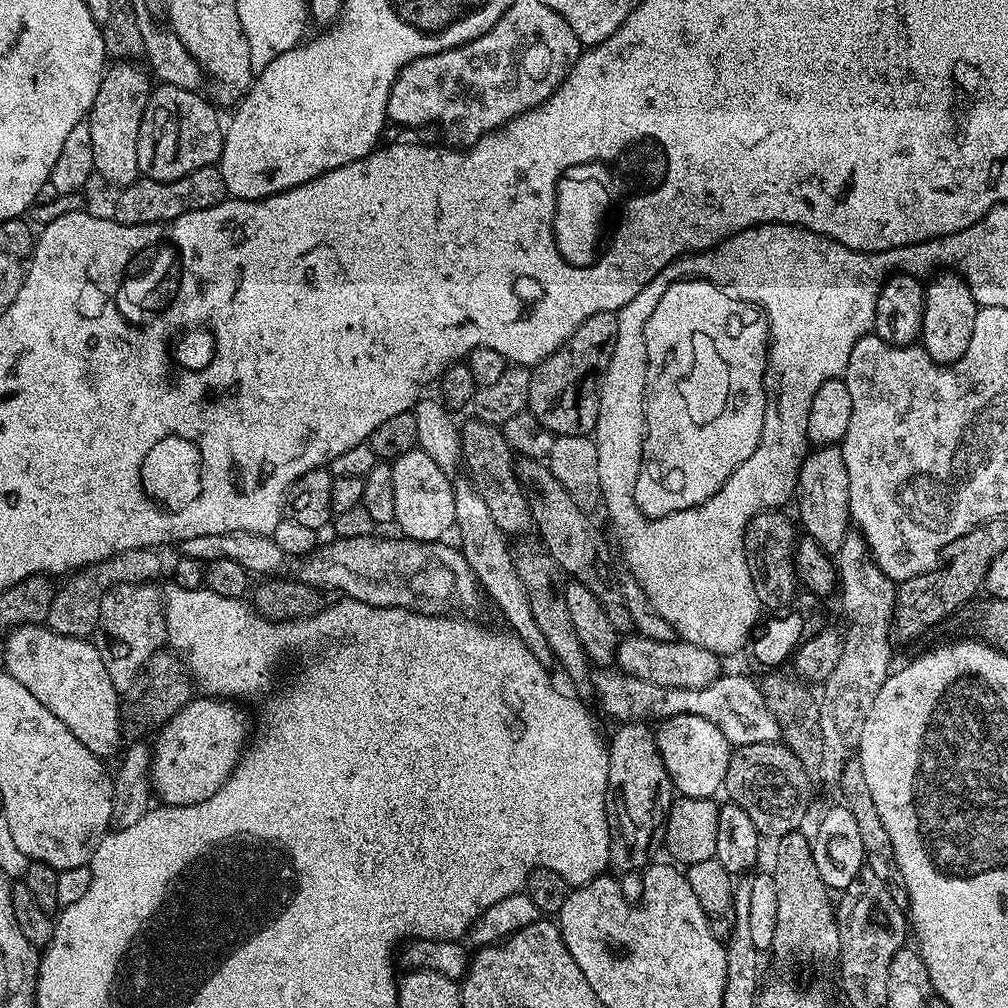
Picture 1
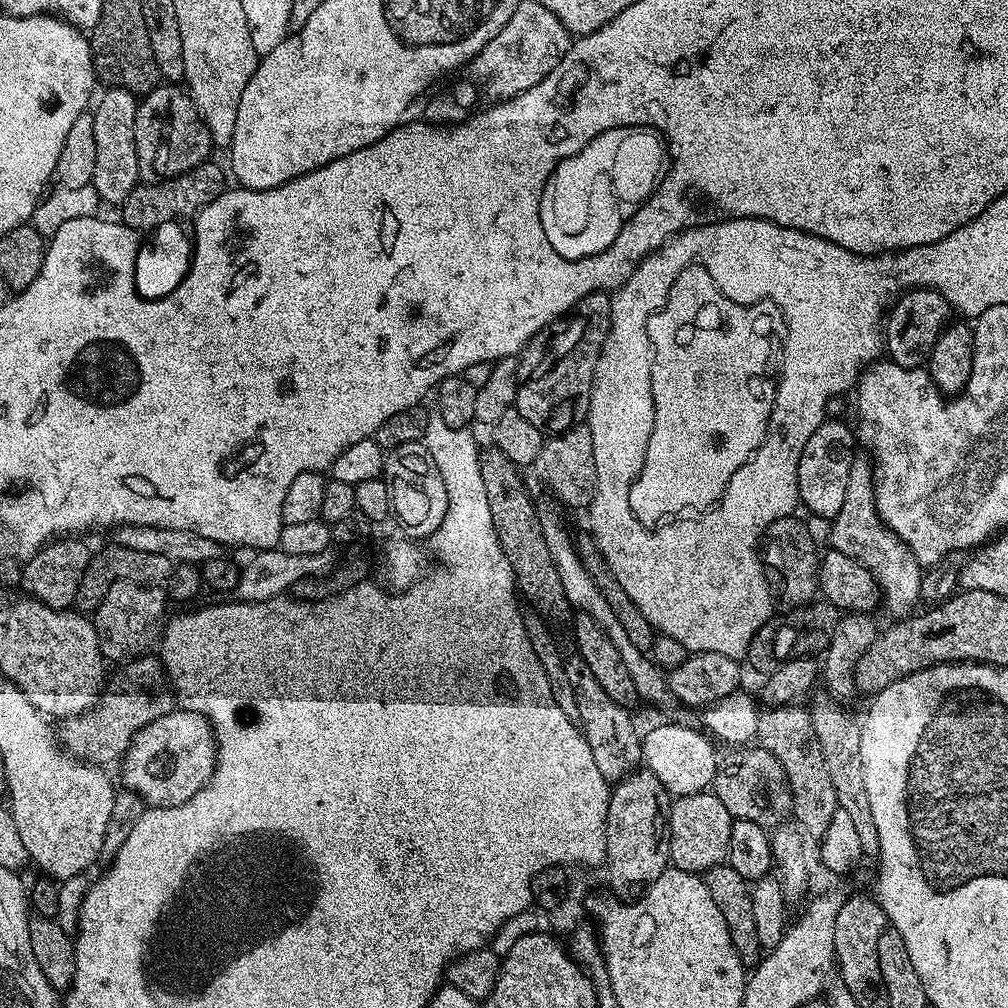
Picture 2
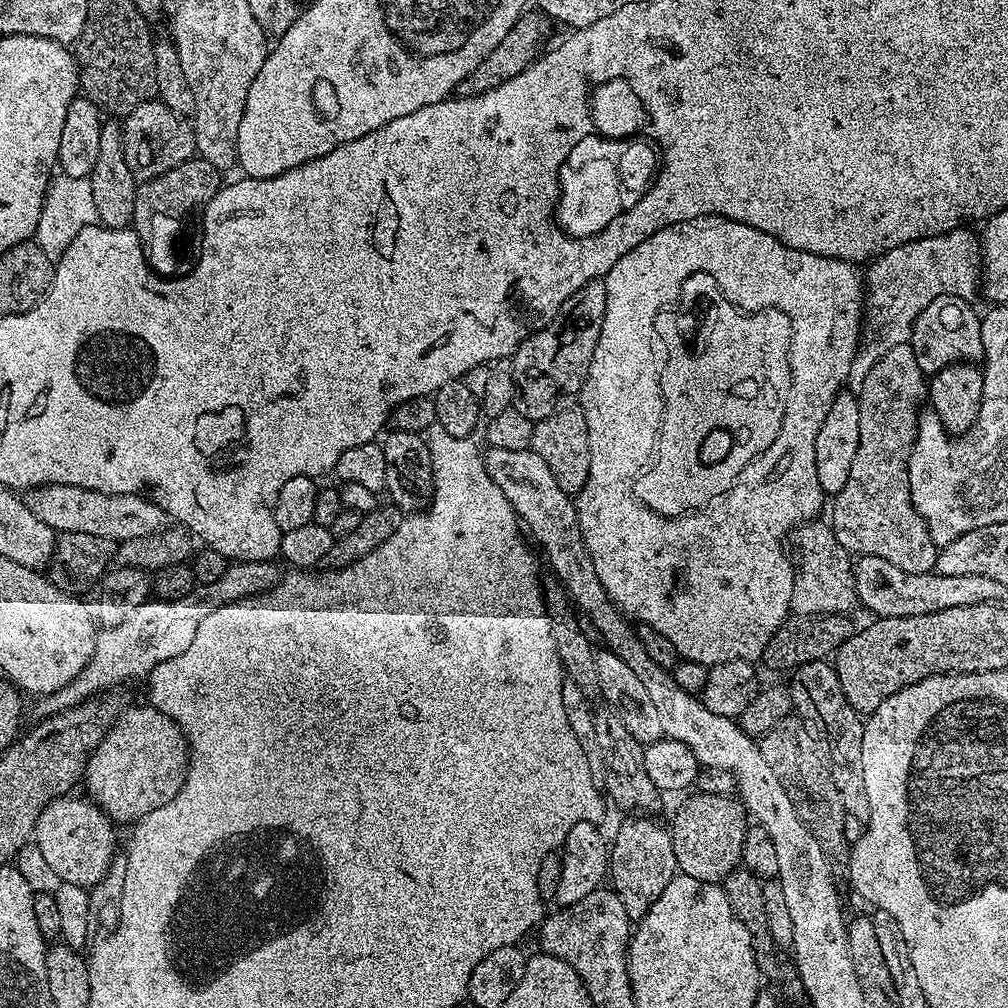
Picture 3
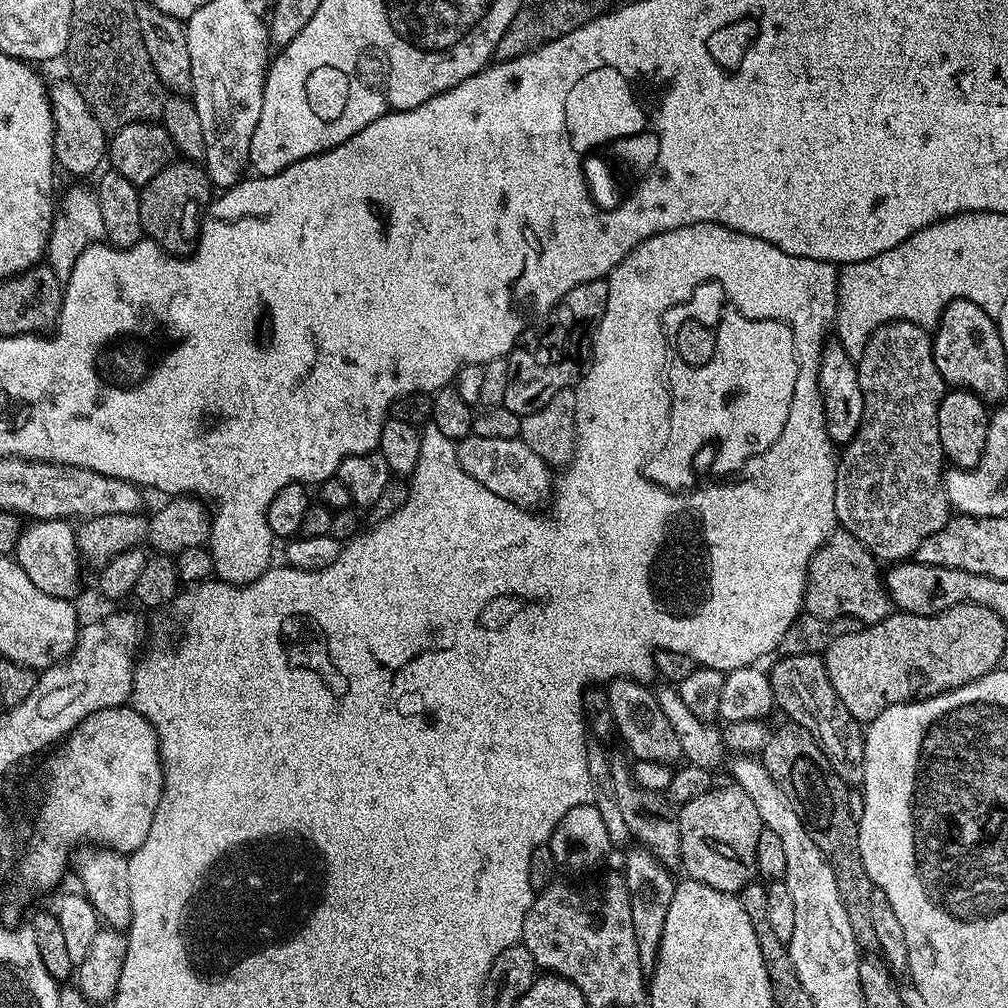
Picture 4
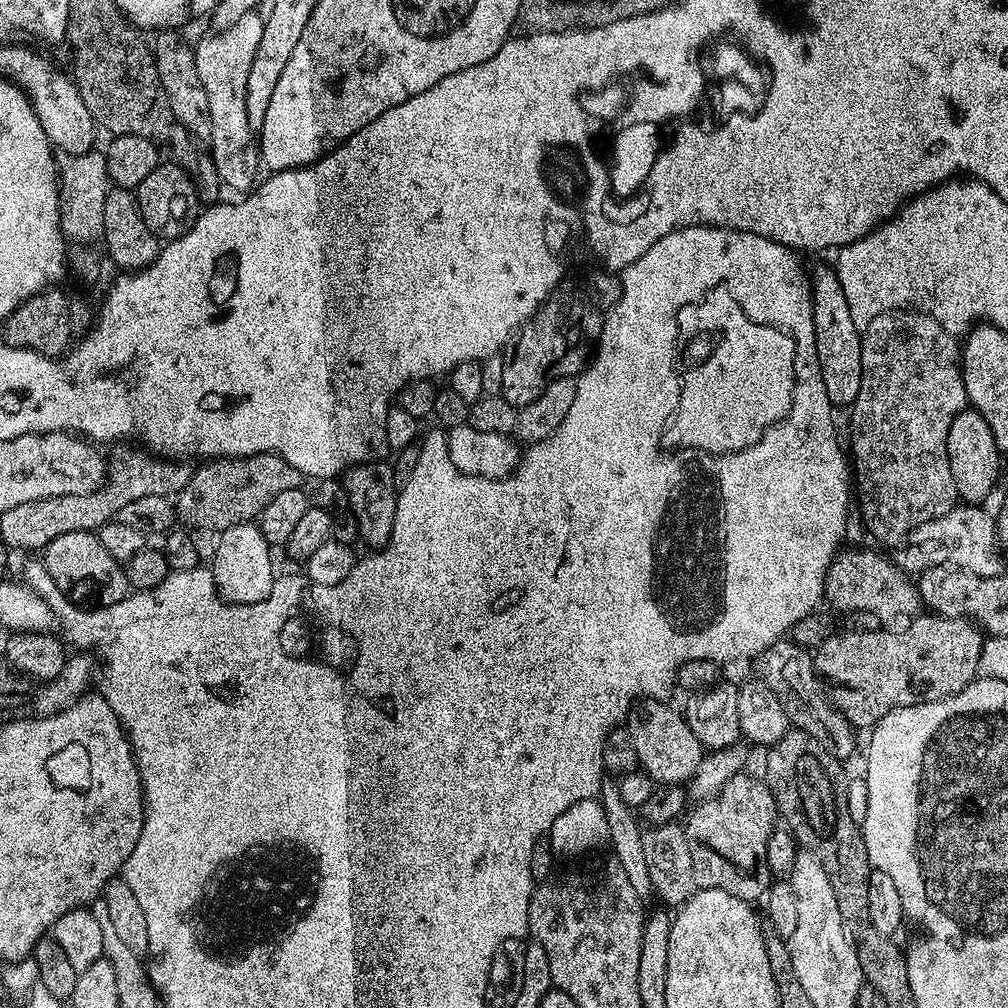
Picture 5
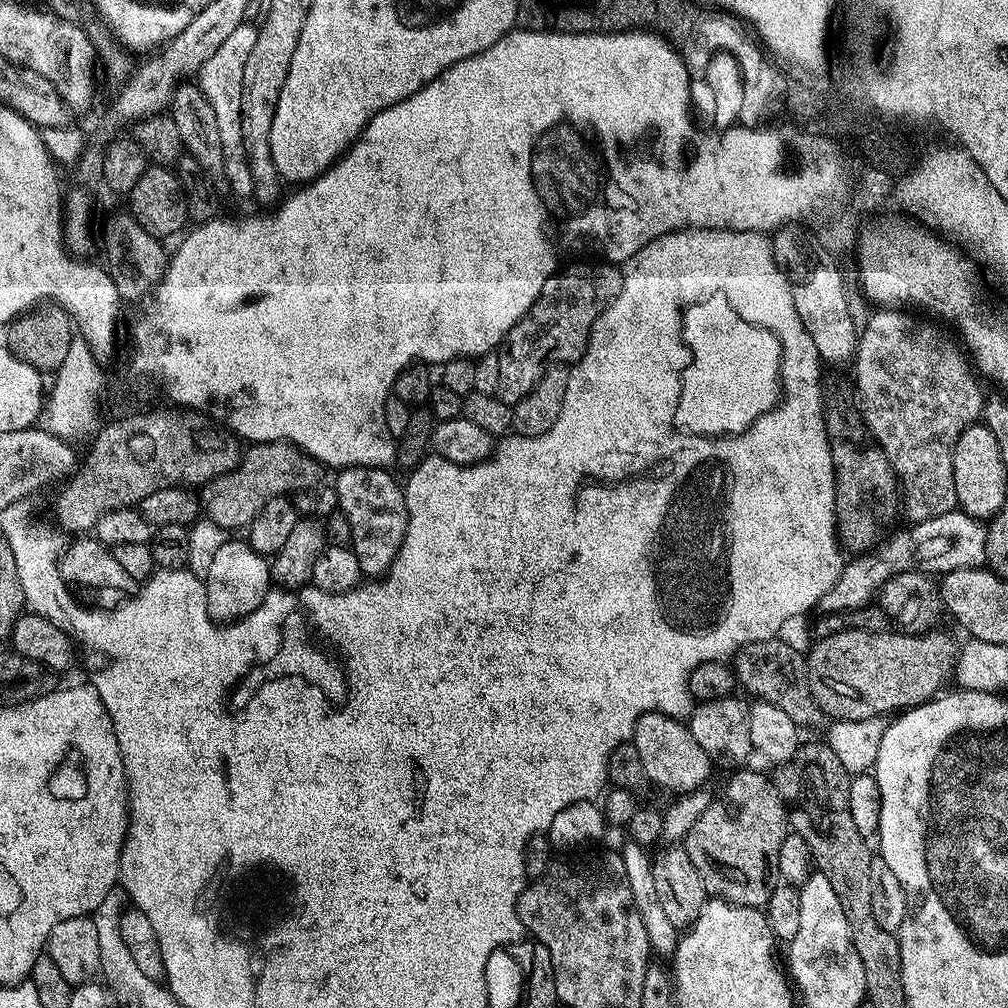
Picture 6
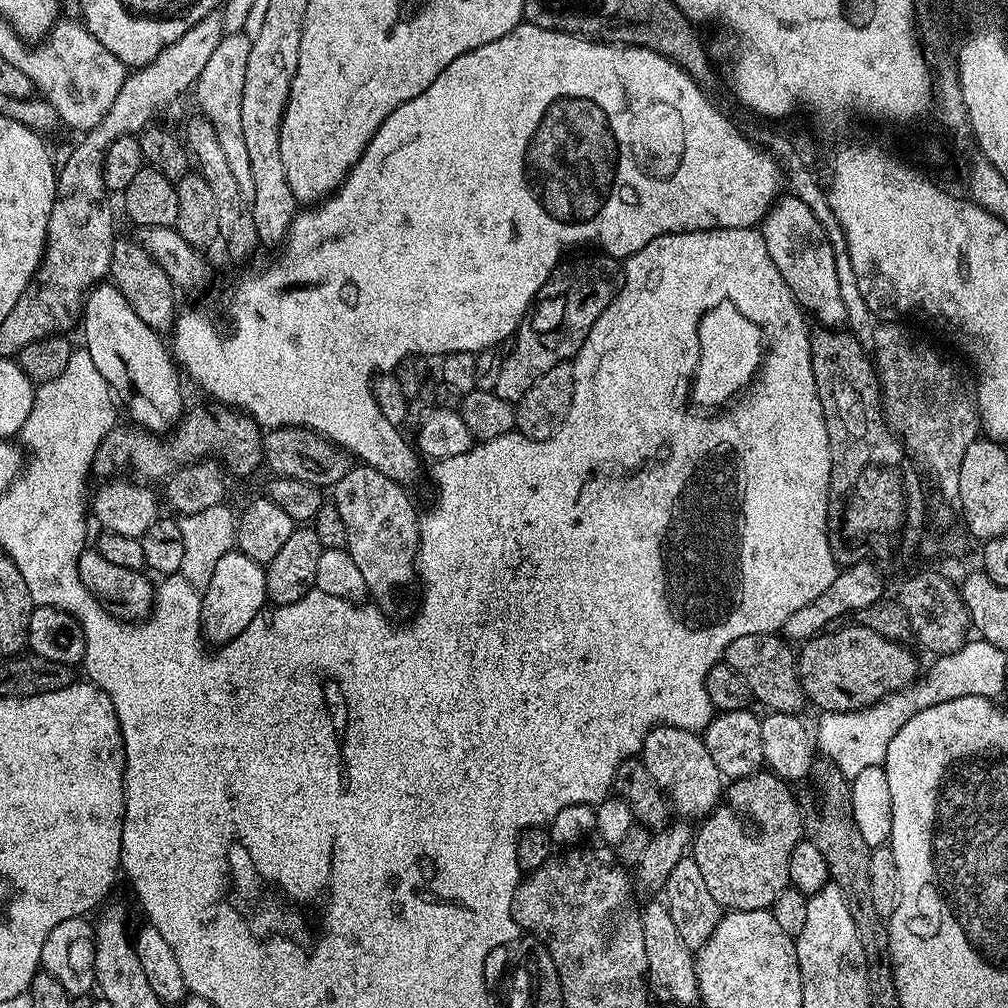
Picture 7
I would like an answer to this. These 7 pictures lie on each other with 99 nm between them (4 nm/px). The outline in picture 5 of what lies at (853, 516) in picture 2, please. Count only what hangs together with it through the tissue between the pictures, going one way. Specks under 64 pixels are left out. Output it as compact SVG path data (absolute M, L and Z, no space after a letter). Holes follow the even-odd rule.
M897 310L878 314L878 318L874 318L862 329L860 345L862 346L862 386L858 390L858 398L850 406L850 412L852 412L852 452L850 448L850 456L851 459L852 456L856 459L857 470L862 475L868 476L869 482L876 484L877 490L880 491L872 496L873 502L877 504L876 519L872 522L873 534L882 543L893 543L892 545L895 545L897 542L903 541L909 532L913 532L918 526L922 526L922 522L942 518L942 514L946 514L951 508L957 507L958 497L954 486L954 478L950 474L950 466L948 465L946 438L950 434L950 426L954 422L954 418L969 407L968 395L966 394L966 386L958 363L957 337L952 336L950 332L925 312Z

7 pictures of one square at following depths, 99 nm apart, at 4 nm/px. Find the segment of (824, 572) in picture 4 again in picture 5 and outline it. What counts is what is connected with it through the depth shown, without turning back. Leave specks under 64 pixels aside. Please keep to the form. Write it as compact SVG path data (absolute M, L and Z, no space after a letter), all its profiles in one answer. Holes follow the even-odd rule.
M852 548L837 552L824 575L824 600L832 603L841 614L869 612L878 618L885 632L899 632L903 625L913 621L922 612L920 589L913 577L903 571L891 559L867 552L864 548Z

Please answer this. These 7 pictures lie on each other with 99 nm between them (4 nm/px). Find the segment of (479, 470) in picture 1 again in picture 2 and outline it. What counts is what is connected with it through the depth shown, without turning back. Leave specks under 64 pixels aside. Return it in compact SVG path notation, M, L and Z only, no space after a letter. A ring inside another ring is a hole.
M488 446L488 449L485 447L481 451L480 469L482 486L486 486L486 502L490 502L492 525L516 575L519 595L523 599L525 596L532 603L529 605L539 612L544 620L556 625L564 624L569 619L569 623L573 619L574 609L566 598L566 590L562 590L558 570L554 570L554 558L550 558L550 550L546 547L540 512L532 505L532 496L520 477L521 469L495 446Z

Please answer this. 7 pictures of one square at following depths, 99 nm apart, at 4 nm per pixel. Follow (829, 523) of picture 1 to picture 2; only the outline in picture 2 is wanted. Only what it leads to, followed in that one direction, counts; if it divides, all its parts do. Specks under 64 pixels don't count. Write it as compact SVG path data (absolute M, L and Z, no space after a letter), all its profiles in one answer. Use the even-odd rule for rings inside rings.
M825 418L818 426L818 430L810 434L802 450L802 458L798 462L800 504L808 507L816 516L834 518L842 510L842 502L846 502L846 486L850 482L852 462L858 456L858 436L853 429L852 432L842 421Z

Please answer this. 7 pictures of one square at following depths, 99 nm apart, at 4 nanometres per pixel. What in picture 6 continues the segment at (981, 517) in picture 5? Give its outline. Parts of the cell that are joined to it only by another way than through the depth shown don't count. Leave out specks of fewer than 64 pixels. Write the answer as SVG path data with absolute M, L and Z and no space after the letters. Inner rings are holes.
M944 512L938 514L938 518L913 523L908 527L894 533L888 541L885 539L875 550L853 555L845 563L838 582L834 582L834 586L830 586L830 590L826 590L820 599L819 607L824 608L825 613L853 612L869 607L877 599L880 587L903 572L943 574L963 568L978 568L986 561L987 527L965 512Z

